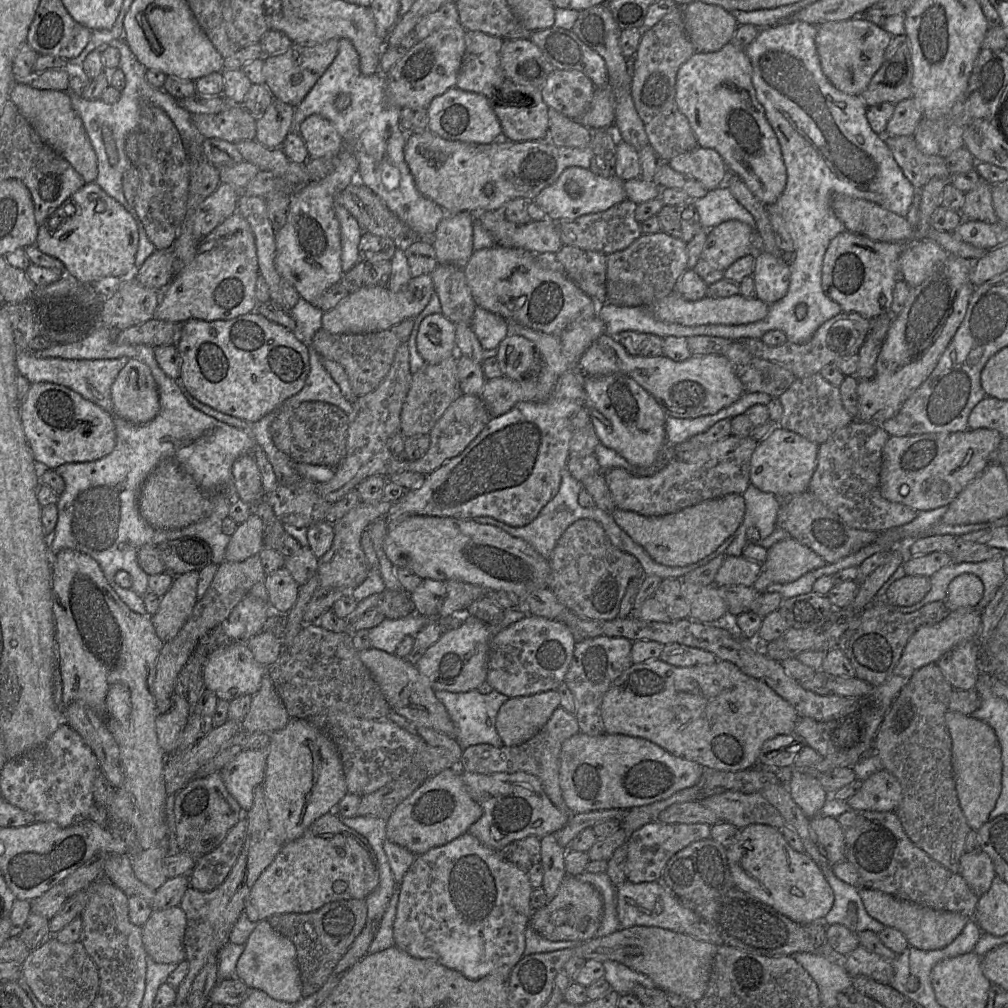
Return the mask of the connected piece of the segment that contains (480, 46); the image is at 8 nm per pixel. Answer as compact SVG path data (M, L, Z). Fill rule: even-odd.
M467 31L465 52L455 87L490 99L505 82L500 51L504 40L480 31Z

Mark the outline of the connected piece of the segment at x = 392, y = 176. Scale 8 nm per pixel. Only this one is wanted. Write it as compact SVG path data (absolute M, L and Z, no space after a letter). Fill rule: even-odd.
M341 38L334 61L296 106L290 132L297 132L299 125L312 114L321 115L329 120L343 142L356 154L358 160L356 181L376 194L417 239L429 239L446 212L424 197L416 188L404 159L404 146L408 133L399 129L400 110L400 107L386 102L384 75L362 74L359 55L354 45L349 39ZM340 94L347 94L351 98L350 105L344 110L335 107L335 100Z

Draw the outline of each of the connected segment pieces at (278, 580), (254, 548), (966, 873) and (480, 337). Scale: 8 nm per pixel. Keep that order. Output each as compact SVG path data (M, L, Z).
M284 567L266 576L264 585L272 611L286 613L293 607L300 586Z
M252 513L231 535L224 561L244 561L259 554L263 547L263 522L258 515Z
M982 851L977 854L965 852L960 860L959 874L980 897L990 889L996 871L991 858L986 853Z
M476 307L470 326L483 350L497 348L507 334L507 321L481 307Z

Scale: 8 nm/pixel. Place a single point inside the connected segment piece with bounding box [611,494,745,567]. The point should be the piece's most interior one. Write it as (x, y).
(687, 536)

